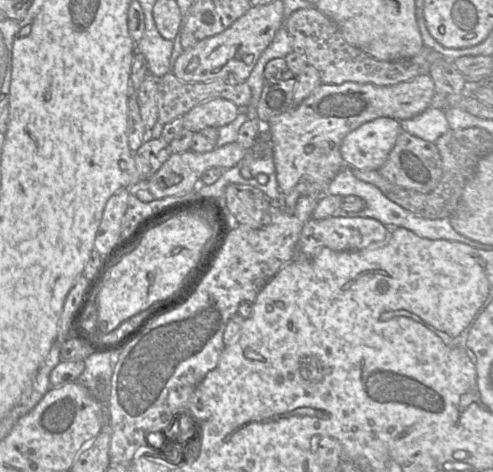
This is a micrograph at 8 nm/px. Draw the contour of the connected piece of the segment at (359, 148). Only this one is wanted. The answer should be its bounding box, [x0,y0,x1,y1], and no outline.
[340,117,402,171]

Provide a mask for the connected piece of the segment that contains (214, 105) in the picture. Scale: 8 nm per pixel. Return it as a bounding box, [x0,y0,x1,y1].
[183,98,239,133]

